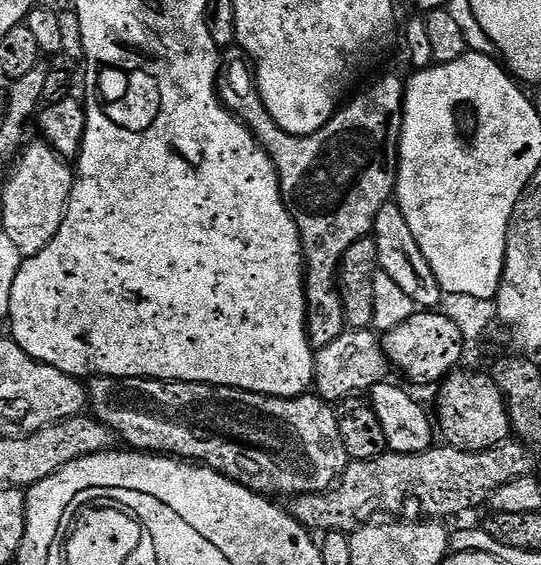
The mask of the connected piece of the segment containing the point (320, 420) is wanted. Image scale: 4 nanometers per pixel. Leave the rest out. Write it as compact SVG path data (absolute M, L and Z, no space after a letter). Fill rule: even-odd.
M94 377L86 388L91 416L114 430L129 450L199 463L272 499L325 493L340 480L349 463L346 447L342 447L342 431L338 431L337 410L319 395L267 397L225 385L151 381L149 377Z

